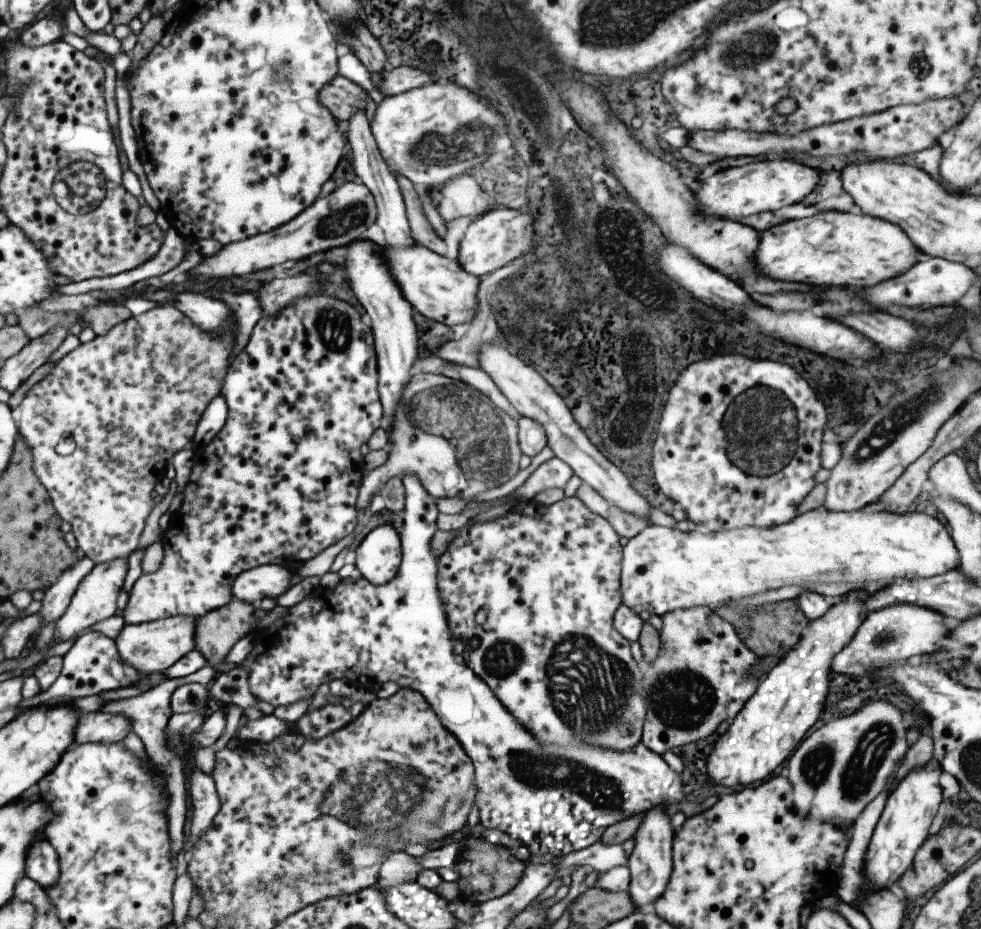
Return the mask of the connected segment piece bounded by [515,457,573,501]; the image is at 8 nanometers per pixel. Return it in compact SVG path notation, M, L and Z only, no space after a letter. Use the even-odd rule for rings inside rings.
M557 457L542 462L522 484L515 494L521 496L521 501L535 498L539 492L545 489L563 489L573 471L567 464Z

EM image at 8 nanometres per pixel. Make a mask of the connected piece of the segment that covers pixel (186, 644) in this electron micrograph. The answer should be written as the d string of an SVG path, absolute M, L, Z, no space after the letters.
M175 615L143 624L124 624L114 639L120 659L135 667L141 676L150 672L164 671L194 649L196 620L195 617Z

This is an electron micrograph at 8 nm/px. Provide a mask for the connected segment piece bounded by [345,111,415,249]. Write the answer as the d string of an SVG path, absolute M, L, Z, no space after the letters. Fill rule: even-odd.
M363 111L353 113L349 117L345 136L346 142L349 143L348 148L350 148L350 153L352 154L350 164L352 165L356 180L368 188L376 204L376 219L373 233L380 243L387 247L406 249L407 247L413 246L415 242L412 239L410 228L408 227L402 194L400 193L395 177L379 154L376 142L370 131L370 125L368 125Z

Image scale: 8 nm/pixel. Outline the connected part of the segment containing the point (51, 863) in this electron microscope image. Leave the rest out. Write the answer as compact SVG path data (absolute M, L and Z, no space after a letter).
M42 839L28 848L25 874L42 889L56 883L59 876L58 856L51 844Z

